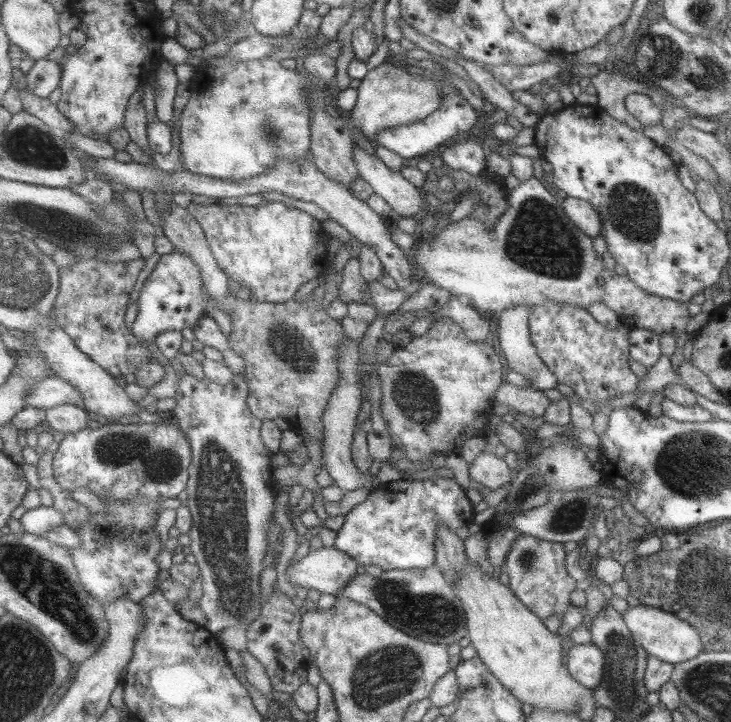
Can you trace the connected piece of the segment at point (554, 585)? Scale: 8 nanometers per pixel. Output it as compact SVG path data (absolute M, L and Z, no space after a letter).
M517 533L515 540L511 543L509 552L506 554L504 560L503 571L508 574L509 588L512 594L535 616L541 620L545 620L547 616L556 614L557 618L561 622L563 613L568 608L569 594L575 588L575 580L571 579L565 571L563 566L563 559L565 558L565 551L563 551L563 545L559 542L553 542L548 540L541 540L535 536L529 534Z

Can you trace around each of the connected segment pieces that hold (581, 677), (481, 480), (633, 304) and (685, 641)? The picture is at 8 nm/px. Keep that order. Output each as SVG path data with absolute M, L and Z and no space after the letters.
M573 643L565 654L565 668L568 673L589 690L601 682L605 669L603 653L593 643Z
M480 452L469 465L468 478L471 483L479 484L484 489L495 490L507 485L511 472L501 458L501 452Z
M535 177L519 181L517 187L506 189L506 201L507 208L498 216L490 230L480 220L464 217L448 224L437 238L418 240L415 252L411 254L415 264L414 266L411 263L411 271L421 272L421 276L425 276L434 285L466 300L475 311L483 312L483 315L492 320L508 306L522 302L533 307L548 302L564 302L585 309L593 302L603 302L617 315L621 325L627 328L646 329L659 337L678 336L685 332L689 321L688 302L649 294L641 290L627 275L617 275L614 270L603 267L601 255L593 249L592 238L583 234L567 218L560 199L553 197Z
M639 604L623 611L622 619L639 646L642 646L647 654L655 656L660 661L674 665L685 662L702 651L701 639L697 632L687 622L683 622L675 614L668 613L666 610Z

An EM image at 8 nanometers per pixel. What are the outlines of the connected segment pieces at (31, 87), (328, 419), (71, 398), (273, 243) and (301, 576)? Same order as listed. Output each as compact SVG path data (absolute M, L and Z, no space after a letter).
M39 59L25 74L27 90L39 98L47 98L55 88L60 87L63 69L61 61Z
M345 336L345 341L341 345L342 350L342 374L341 383L335 389L333 397L329 402L328 409L324 414L324 425L326 426L324 438L324 462L327 472L333 478L336 486L343 491L355 490L369 486L369 490L377 488L380 484L371 475L364 474L355 467L354 459L352 458L352 447L354 446L354 436L356 431L355 415L363 402L361 397L361 385L359 385L359 375L357 375L357 362L359 362L359 341L360 339L351 340Z
M59 376L43 378L31 386L26 406L47 409L63 404L79 405L84 408L85 399L75 385Z
M217 201L210 205L190 203L188 209L202 224L211 250L227 276L250 291L259 302L283 303L293 297L303 284L323 276L329 268L329 237L321 220L299 208L289 208L283 202L266 202L259 206L245 206L240 202Z
M336 546L321 547L309 552L299 562L287 569L287 580L291 584L298 584L305 589L314 588L319 592L333 595L335 598L340 596L342 590L354 579L356 575L355 559L346 552L339 550Z

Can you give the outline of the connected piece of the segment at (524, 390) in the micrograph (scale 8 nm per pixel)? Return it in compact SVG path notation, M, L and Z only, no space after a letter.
M503 382L491 397L494 405L499 410L516 410L518 414L530 416L542 416L547 406L553 400L549 392L531 389L525 386L512 386Z

